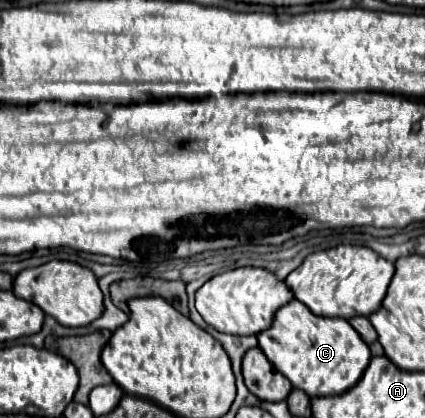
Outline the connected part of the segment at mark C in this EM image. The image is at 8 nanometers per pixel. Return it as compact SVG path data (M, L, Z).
M292 299L278 309L270 329L258 335L258 345L292 387L302 389L310 397L340 395L348 391L360 379L370 361L368 345L346 319L318 317L298 299Z

